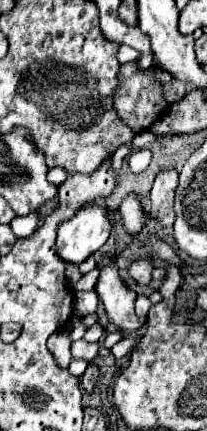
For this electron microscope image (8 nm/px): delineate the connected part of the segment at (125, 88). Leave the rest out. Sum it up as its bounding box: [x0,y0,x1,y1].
[113,61,187,133]

